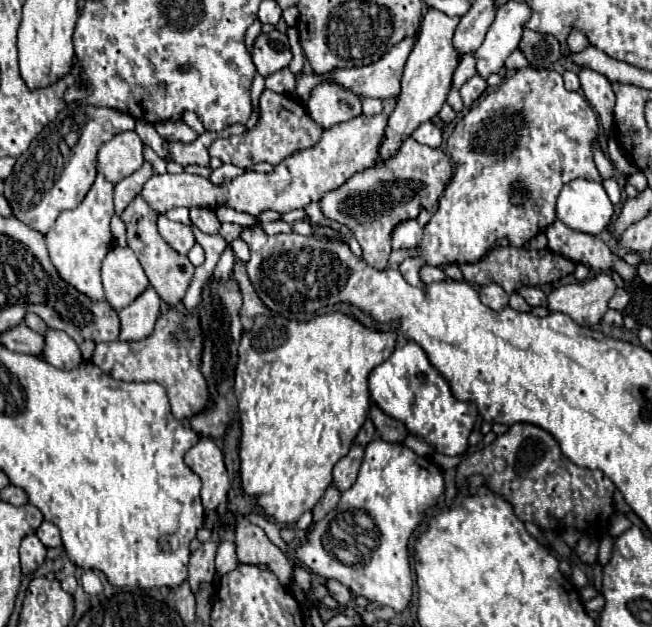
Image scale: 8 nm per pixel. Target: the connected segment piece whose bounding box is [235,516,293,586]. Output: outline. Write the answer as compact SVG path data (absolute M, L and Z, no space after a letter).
M245 516L239 518L235 528L235 544L237 544L237 558L241 564L259 564L267 566L283 586L291 582L291 564L287 556L265 536L265 532L251 524Z

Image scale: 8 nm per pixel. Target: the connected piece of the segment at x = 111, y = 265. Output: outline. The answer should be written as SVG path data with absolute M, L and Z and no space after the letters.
M129 248L109 250L109 254L103 260L101 278L107 302L115 310L129 306L149 286L149 280L137 256Z

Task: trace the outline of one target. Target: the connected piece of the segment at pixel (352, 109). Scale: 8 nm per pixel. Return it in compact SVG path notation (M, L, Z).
M325 80L325 84L317 84L317 88L313 88L307 100L307 110L309 106L311 118L321 128L331 128L333 124L361 114L361 98L355 92L349 92L349 88L341 88L341 84L333 84L331 80Z

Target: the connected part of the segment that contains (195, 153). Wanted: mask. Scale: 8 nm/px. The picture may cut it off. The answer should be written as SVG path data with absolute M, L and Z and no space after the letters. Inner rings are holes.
M205 132L201 134L195 142L189 144L181 144L181 142L173 142L165 138L165 150L167 150L167 160L177 162L181 166L187 164L199 164L199 166L209 166L209 146L217 140L219 134L215 132Z

